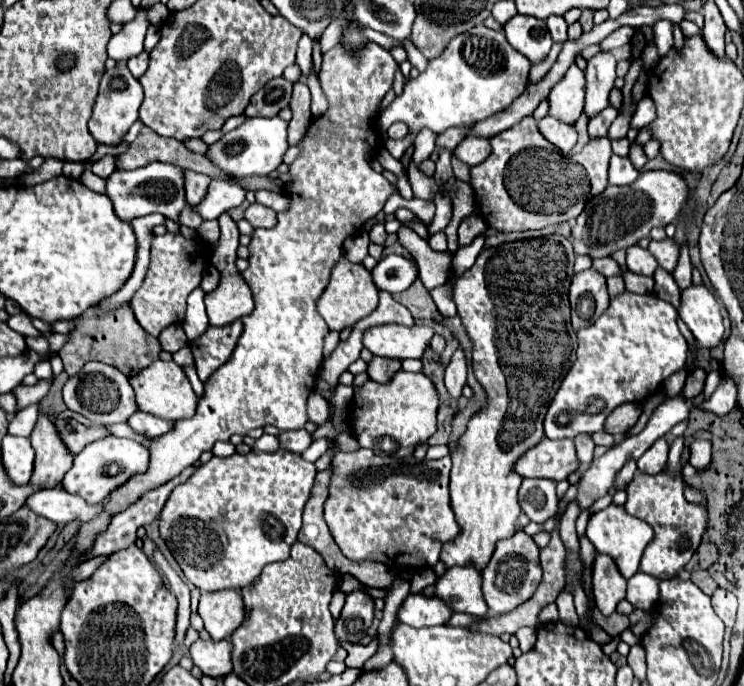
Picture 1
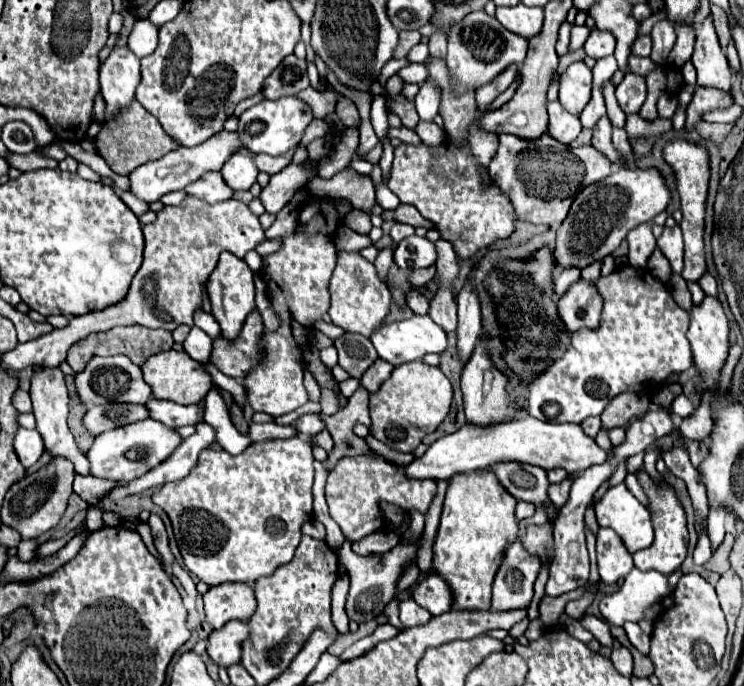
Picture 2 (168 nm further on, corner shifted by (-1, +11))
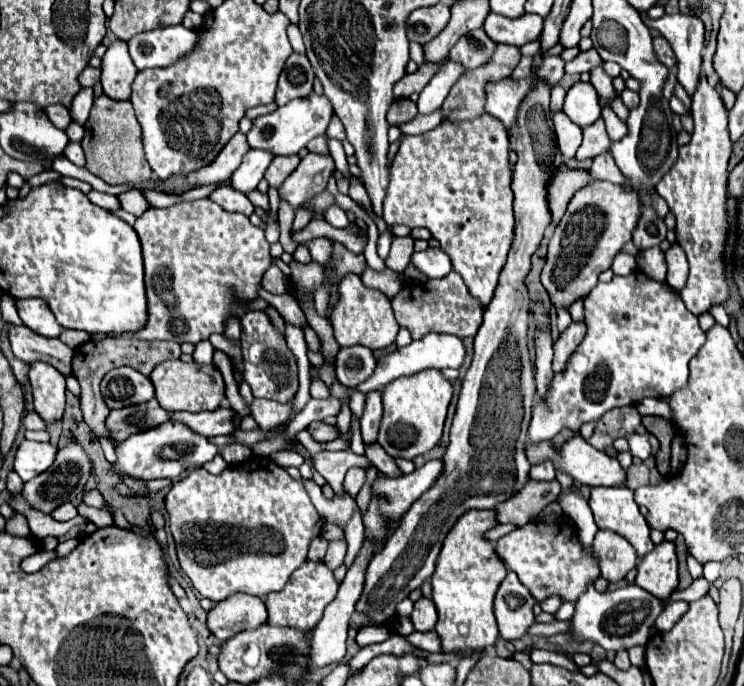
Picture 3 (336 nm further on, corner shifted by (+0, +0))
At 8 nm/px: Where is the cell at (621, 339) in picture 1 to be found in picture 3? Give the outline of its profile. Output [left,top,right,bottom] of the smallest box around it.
[530,271,706,443]

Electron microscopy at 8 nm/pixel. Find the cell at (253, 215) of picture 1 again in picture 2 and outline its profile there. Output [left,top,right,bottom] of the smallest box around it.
[259,164,315,214]

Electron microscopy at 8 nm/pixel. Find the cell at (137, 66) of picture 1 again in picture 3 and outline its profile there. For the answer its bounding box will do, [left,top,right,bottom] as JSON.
[128,25,198,69]

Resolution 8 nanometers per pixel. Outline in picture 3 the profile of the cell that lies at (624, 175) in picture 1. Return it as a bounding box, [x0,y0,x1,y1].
[602,105,628,141]

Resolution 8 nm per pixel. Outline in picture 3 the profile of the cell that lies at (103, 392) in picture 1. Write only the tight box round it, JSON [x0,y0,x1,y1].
[102,367,154,409]

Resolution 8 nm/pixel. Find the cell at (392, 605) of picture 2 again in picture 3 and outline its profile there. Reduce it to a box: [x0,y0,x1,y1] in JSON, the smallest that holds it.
[406,630,440,653]

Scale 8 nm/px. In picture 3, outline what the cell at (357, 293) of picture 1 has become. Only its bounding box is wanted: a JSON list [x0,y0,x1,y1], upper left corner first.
[332,275,400,351]

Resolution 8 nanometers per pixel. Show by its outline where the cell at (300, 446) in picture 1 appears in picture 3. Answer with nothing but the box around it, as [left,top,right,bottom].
[308,421,340,443]

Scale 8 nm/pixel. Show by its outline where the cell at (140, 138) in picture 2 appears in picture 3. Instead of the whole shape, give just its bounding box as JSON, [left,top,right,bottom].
[82,93,152,185]

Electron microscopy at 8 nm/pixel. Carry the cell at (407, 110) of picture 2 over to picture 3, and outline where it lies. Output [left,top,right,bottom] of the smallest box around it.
[388,99,418,127]

